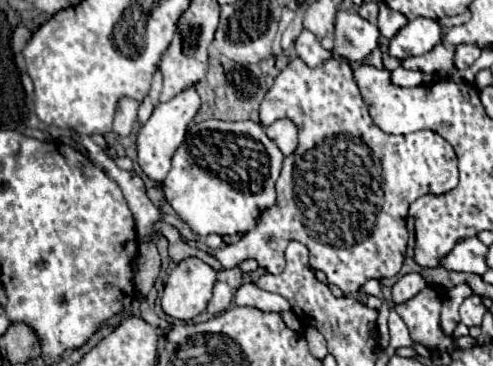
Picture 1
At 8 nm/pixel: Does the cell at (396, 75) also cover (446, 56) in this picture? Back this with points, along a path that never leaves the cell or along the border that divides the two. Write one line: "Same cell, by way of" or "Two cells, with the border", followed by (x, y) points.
Two cells, with the border (402, 66), (405, 68), (410, 68), (414, 71), (434, 73), (436, 76)

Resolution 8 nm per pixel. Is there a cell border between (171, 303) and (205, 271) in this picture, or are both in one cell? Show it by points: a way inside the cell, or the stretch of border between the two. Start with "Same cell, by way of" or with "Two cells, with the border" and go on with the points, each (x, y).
Same cell, by way of (187, 289)

